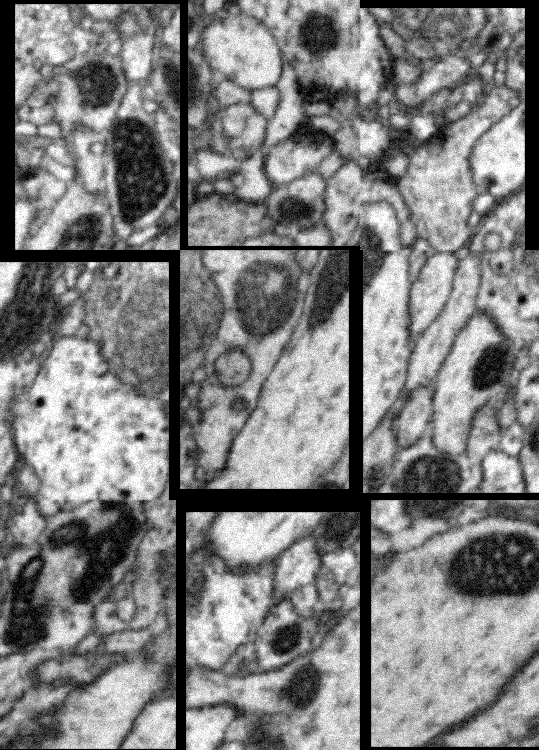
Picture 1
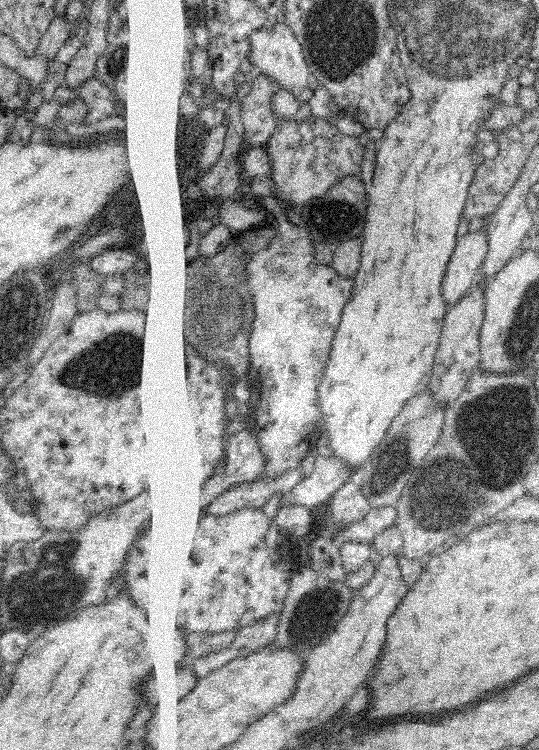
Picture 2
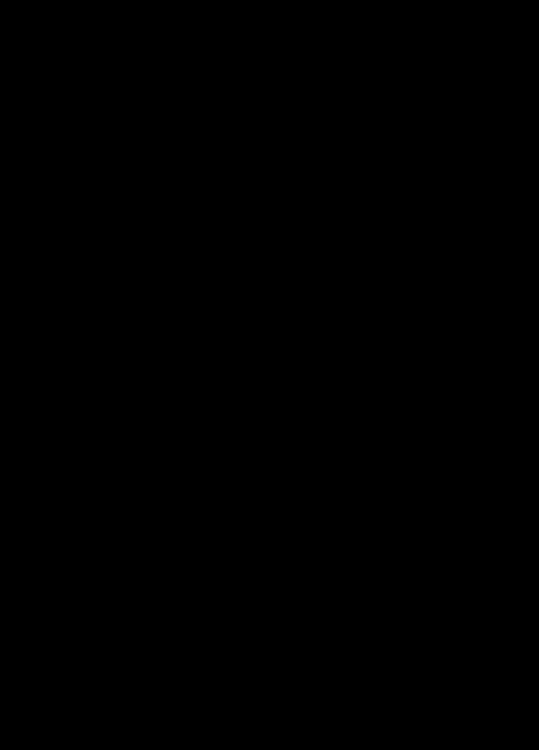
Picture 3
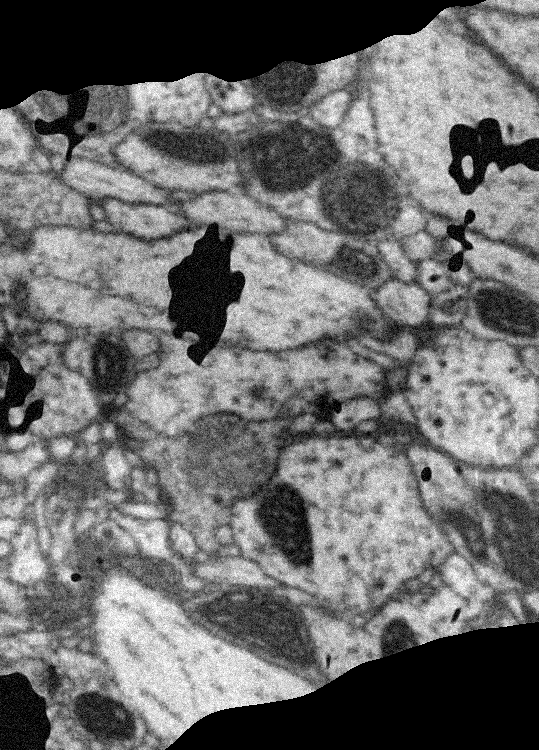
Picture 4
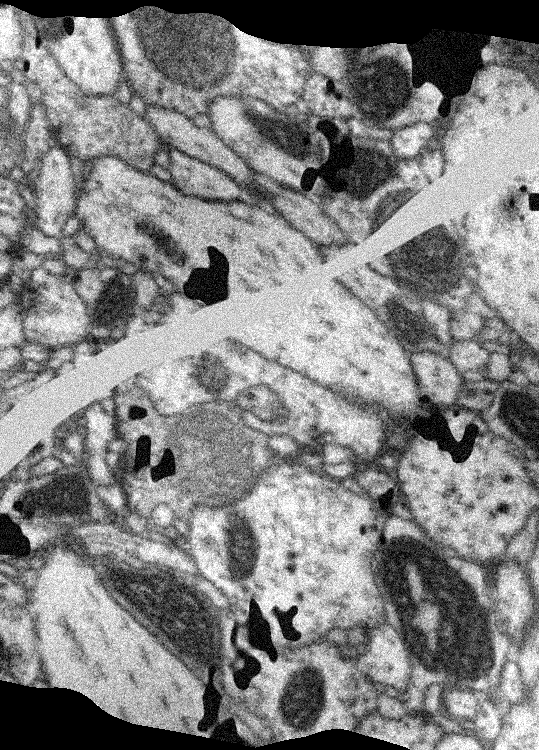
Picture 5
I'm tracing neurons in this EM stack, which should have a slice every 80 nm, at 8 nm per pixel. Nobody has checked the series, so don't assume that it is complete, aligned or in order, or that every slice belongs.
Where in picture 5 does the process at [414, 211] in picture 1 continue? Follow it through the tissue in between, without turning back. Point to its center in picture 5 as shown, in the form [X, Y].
[89, 128]

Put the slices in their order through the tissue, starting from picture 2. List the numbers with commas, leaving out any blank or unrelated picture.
2, 4, 5, 1

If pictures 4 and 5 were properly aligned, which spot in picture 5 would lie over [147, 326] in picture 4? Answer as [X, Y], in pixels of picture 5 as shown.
[162, 272]

